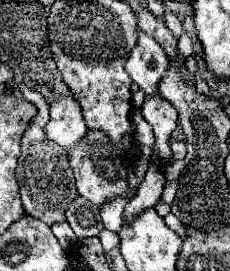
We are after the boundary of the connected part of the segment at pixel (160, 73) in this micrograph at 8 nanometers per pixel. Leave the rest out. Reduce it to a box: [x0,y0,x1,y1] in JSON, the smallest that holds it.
[125,31,169,95]

